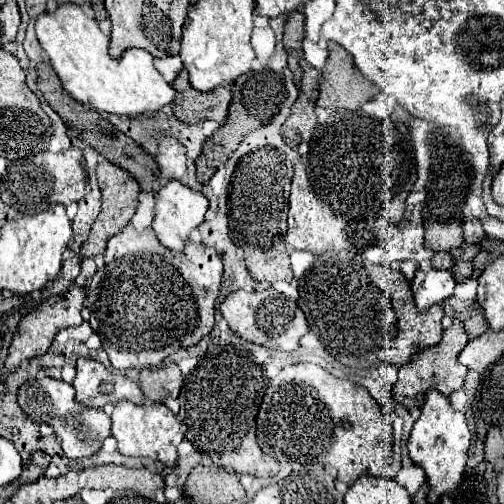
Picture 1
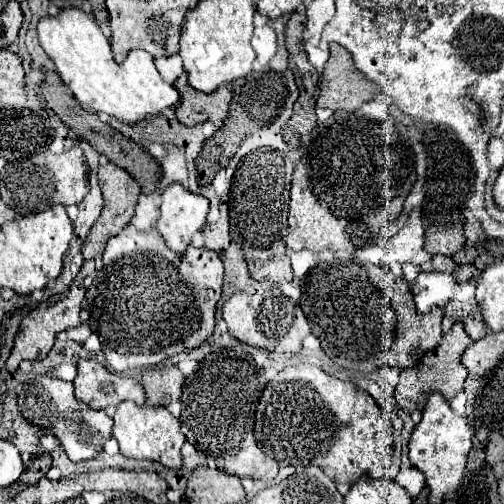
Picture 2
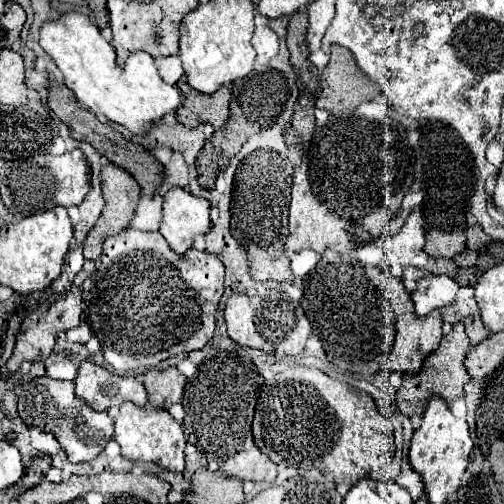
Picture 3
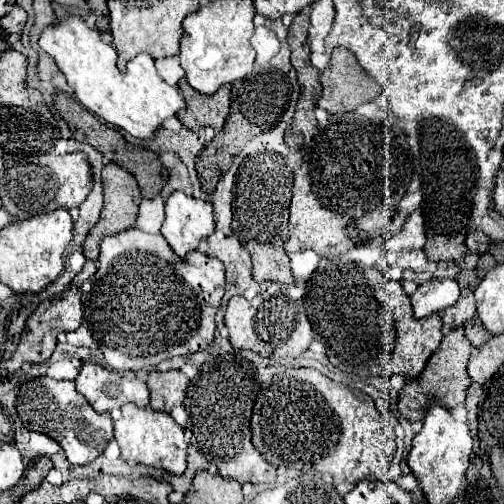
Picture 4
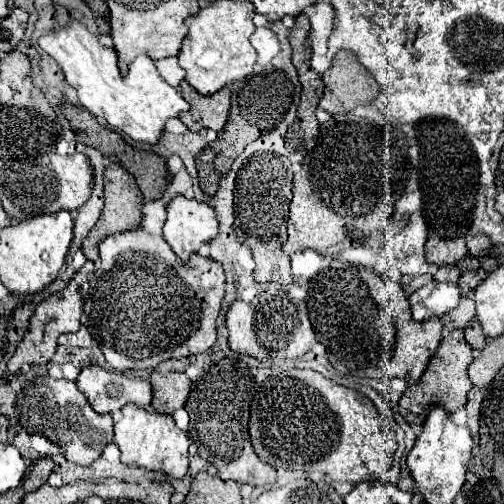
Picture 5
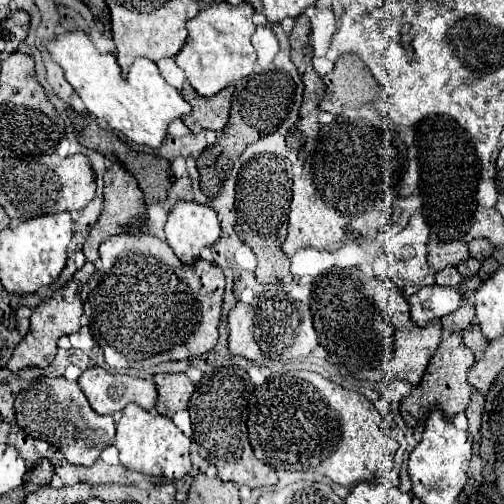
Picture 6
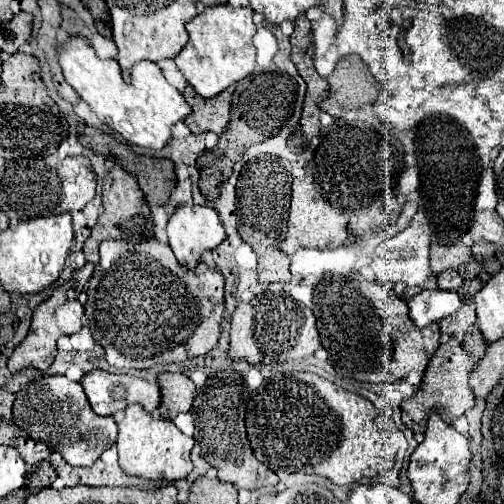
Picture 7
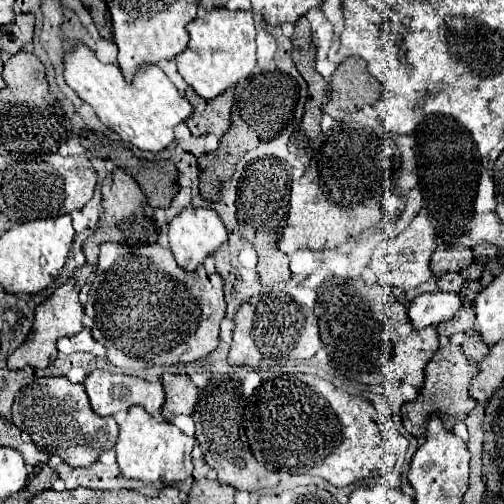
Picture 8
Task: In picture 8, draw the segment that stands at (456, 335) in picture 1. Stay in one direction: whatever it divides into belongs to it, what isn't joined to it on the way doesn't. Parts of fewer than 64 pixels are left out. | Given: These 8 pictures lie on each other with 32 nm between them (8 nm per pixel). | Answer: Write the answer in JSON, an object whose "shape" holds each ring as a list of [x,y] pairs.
{"shape":[[[450,346],[440,348],[434,358],[430,360],[430,364],[426,366],[426,378],[424,384],[418,392],[418,398],[414,402],[406,402],[402,406],[402,426],[404,430],[414,436],[420,438],[426,434],[426,424],[432,416],[438,416],[444,422],[444,428],[452,430],[454,424],[458,420],[464,420],[468,416],[468,412],[476,406],[476,402],[472,402],[468,388],[470,388],[470,380],[476,376],[478,368],[474,364],[470,364],[464,358],[462,348],[452,346],[452,354],[450,354]]]}

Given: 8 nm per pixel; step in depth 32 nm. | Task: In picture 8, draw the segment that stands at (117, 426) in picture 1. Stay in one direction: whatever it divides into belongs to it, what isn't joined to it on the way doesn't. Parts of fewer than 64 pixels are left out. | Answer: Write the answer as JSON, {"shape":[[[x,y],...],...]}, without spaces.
{"shape":[[[132,406],[128,410],[126,422],[120,426],[120,434],[114,450],[124,478],[174,484],[192,476],[192,460],[190,460],[192,446],[194,446],[194,438],[180,432],[172,422],[158,416],[150,416],[140,406]]]}

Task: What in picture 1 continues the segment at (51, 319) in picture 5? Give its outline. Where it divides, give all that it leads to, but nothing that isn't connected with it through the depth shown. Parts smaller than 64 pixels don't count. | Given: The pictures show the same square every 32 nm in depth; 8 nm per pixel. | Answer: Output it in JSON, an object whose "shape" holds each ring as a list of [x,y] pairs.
{"shape":[[[84,258],[82,270],[80,270],[80,274],[76,276],[76,280],[74,280],[74,284],[72,284],[72,288],[68,290],[66,296],[56,296],[54,300],[52,300],[52,298],[44,300],[38,308],[34,308],[30,314],[26,314],[26,316],[20,320],[18,330],[16,330],[16,334],[14,334],[14,340],[12,340],[12,344],[10,344],[8,358],[6,358],[6,370],[8,370],[8,372],[14,372],[22,360],[30,360],[30,358],[44,356],[44,354],[48,352],[48,348],[52,346],[54,336],[56,336],[62,328],[70,328],[70,326],[82,324],[80,310],[82,310],[82,300],[86,298],[84,284],[86,284],[86,278],[94,276],[94,272],[96,272],[94,260],[92,260],[92,258]]]}

